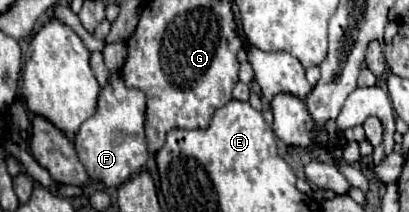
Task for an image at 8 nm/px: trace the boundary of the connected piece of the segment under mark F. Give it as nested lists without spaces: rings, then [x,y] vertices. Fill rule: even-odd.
[[[112,73],[108,83],[100,89],[96,113],[86,119],[74,137],[76,153],[86,173],[94,181],[102,181],[108,187],[120,187],[134,173],[140,173],[150,159],[144,121],[146,121],[146,93],[124,83],[120,73]]]

